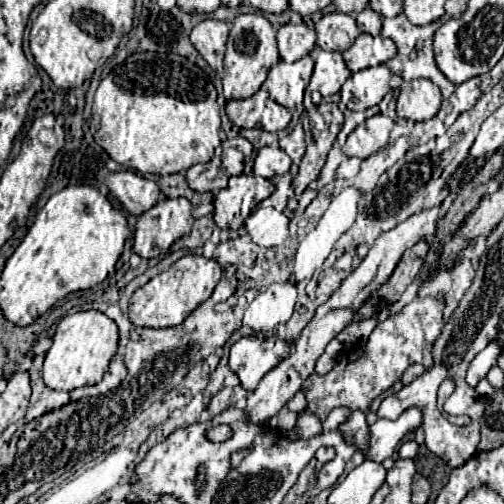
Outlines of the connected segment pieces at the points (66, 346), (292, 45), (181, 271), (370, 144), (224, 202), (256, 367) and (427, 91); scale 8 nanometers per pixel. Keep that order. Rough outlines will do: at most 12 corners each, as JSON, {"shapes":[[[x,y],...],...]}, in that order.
{"shapes":[[[101,311],[59,321],[43,363],[49,389],[95,385],[119,329]],[[287,23],[277,31],[281,59],[313,51],[315,31]],[[185,255],[139,287],[137,327],[175,327],[211,297],[215,259]],[[373,115],[347,137],[343,153],[367,159],[389,143],[395,127]],[[237,175],[213,201],[221,229],[239,229],[275,191],[269,179]],[[251,335],[231,347],[229,367],[245,391],[289,355],[289,343]],[[429,79],[401,87],[397,115],[427,121],[441,107],[441,91]]]}

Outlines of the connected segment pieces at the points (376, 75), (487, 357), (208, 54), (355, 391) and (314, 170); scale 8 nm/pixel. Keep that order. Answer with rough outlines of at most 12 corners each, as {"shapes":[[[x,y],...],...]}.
{"shapes":[[[387,65],[353,73],[341,87],[351,111],[379,105],[387,95]],[[497,341],[473,359],[467,385],[475,387],[489,373],[501,353]],[[197,23],[191,43],[213,69],[223,61],[227,23]],[[443,297],[379,321],[359,355],[303,383],[305,413],[367,413],[415,363],[433,365]],[[321,103],[309,117],[311,141],[293,179],[303,193],[319,177],[343,113]]]}

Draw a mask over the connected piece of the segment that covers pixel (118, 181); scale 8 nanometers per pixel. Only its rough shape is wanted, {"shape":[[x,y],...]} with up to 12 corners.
{"shape":[[135,171],[111,173],[109,193],[135,217],[149,211],[159,187]]}

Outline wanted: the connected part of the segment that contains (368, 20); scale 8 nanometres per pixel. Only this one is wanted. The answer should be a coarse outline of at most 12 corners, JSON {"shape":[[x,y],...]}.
{"shape":[[371,7],[357,15],[363,33],[375,37],[381,31],[381,15]]}

